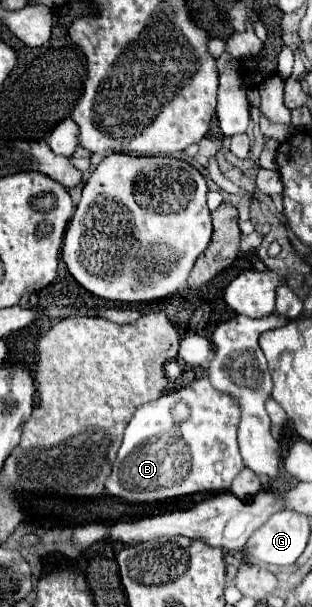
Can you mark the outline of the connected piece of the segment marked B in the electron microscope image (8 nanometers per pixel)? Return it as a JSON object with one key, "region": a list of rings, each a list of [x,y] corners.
{"region":[[[207,377],[199,378],[177,392],[163,394],[161,398],[139,406],[125,428],[121,448],[111,466],[111,476],[105,482],[105,494],[131,504],[153,504],[195,492],[229,490],[233,478],[243,470],[243,460],[237,446],[239,416],[241,414],[237,402],[231,400],[227,392],[215,390]]]}

